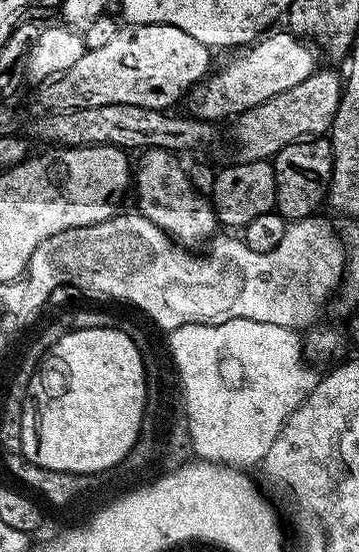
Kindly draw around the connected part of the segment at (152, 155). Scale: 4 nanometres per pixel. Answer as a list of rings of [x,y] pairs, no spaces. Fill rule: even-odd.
[[[152,147],[141,152],[139,163],[132,175],[133,190],[138,190],[137,210],[148,221],[165,231],[175,243],[187,248],[198,249],[209,244],[219,230],[220,224],[211,200],[202,195],[190,180],[187,168],[177,163],[175,152]]]

